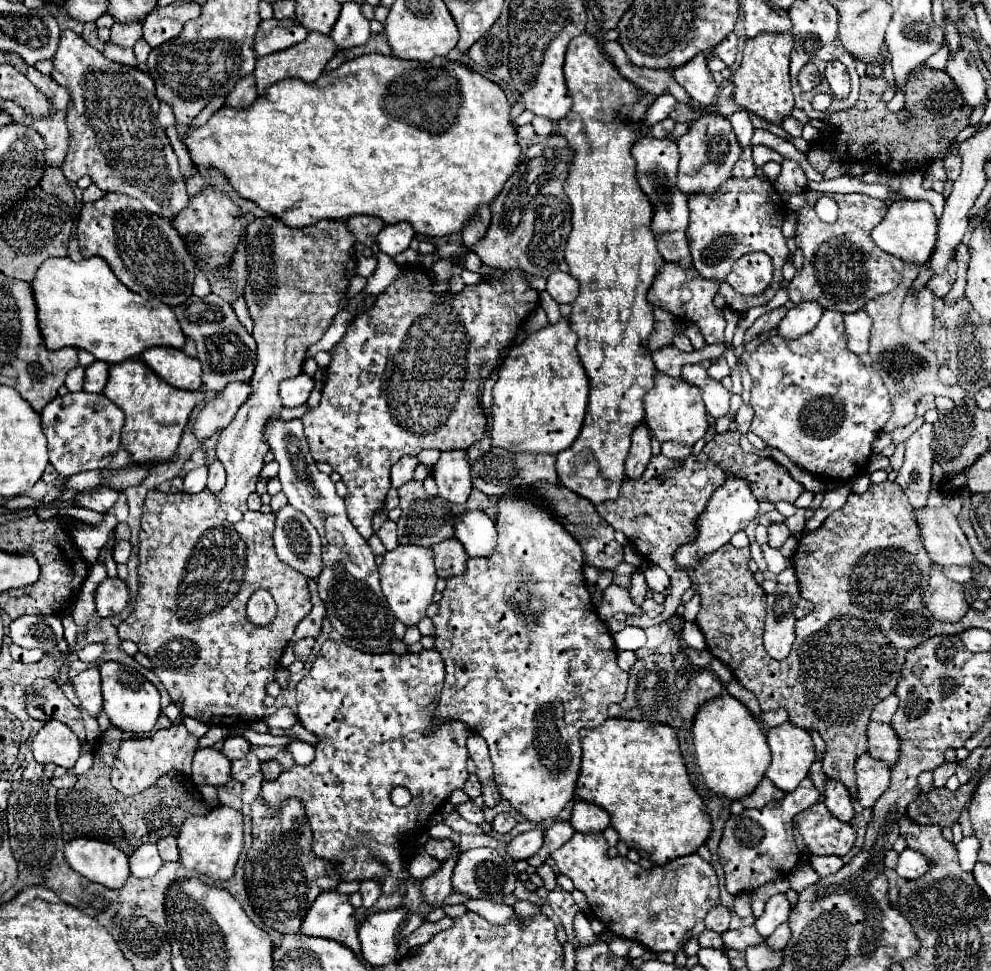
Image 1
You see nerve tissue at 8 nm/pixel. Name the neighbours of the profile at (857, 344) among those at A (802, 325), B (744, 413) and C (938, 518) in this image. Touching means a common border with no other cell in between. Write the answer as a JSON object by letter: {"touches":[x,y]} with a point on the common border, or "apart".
{"A":"apart","B":"apart","C":"apart"}

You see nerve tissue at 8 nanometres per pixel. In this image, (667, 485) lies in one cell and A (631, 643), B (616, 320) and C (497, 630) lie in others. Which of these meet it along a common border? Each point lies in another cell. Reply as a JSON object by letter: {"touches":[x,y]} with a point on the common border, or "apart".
{"A":{"touches":[628,626]},"B":{"touches":[615,497]},"C":{"touches":[608,628]}}

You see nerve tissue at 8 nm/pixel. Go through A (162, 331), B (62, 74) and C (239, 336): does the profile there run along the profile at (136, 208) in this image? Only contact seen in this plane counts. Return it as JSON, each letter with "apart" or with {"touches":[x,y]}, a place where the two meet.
{"A":{"touches":[118,278]},"B":{"touches":[140,203]},"C":{"touches":[182,303]}}

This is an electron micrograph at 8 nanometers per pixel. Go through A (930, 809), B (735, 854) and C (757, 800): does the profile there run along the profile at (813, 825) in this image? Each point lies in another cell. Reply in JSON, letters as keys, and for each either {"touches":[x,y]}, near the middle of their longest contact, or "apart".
{"A":"apart","B":{"touches":[804,810]},"C":"apart"}

